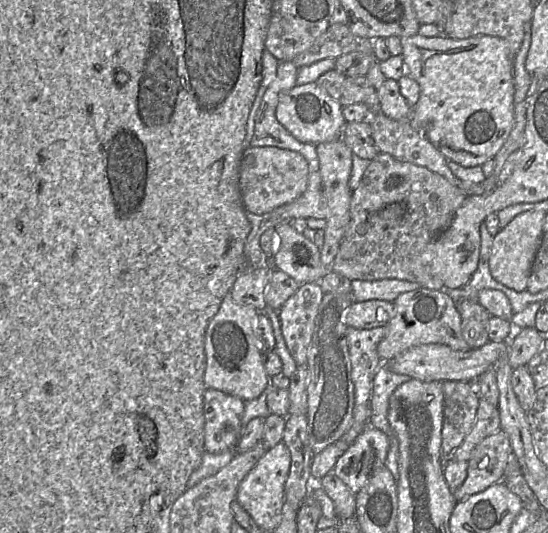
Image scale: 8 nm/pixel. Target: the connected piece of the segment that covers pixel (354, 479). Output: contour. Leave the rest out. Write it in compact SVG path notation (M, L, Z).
M368 424L339 457L333 472L356 494L374 474L386 466L389 447L388 436Z

